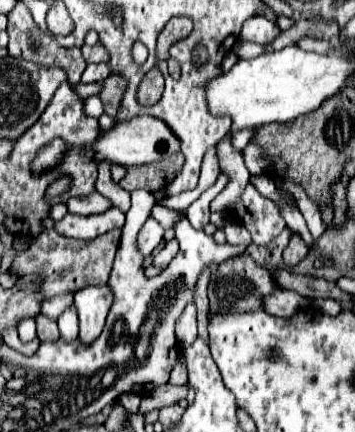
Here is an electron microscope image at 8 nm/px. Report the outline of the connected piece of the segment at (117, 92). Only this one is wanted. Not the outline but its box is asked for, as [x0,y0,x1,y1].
[99,75,125,117]

